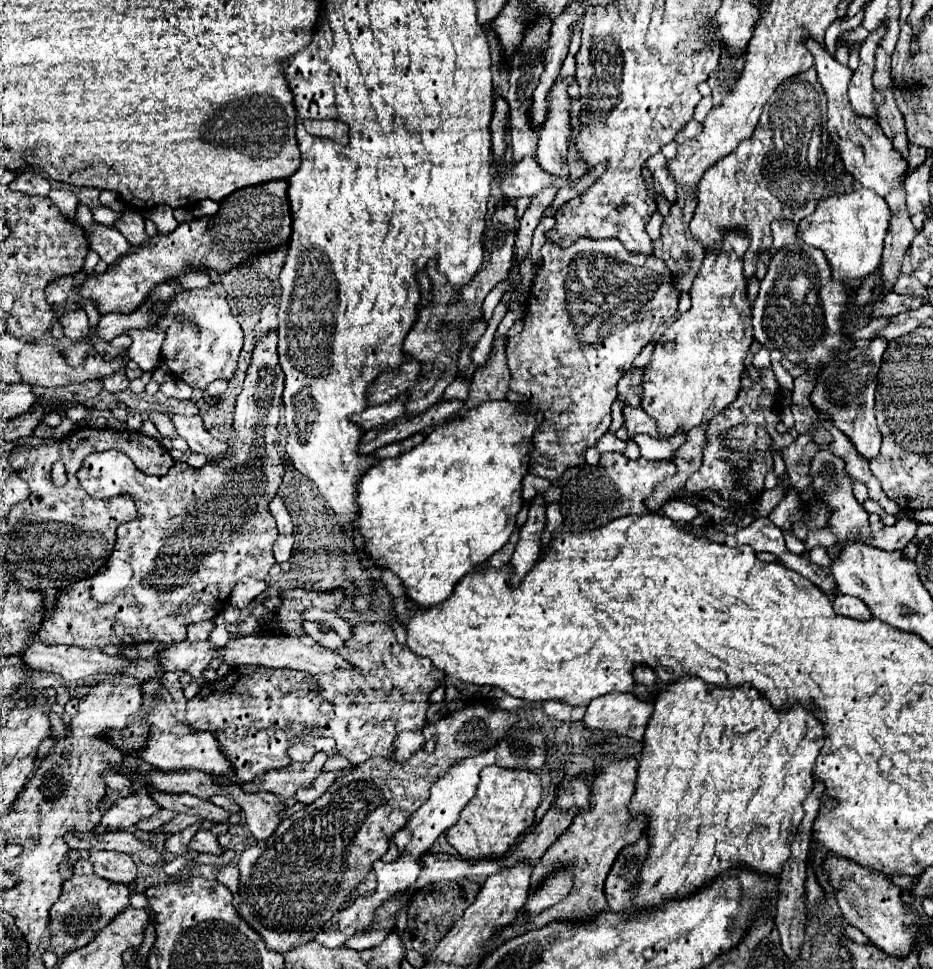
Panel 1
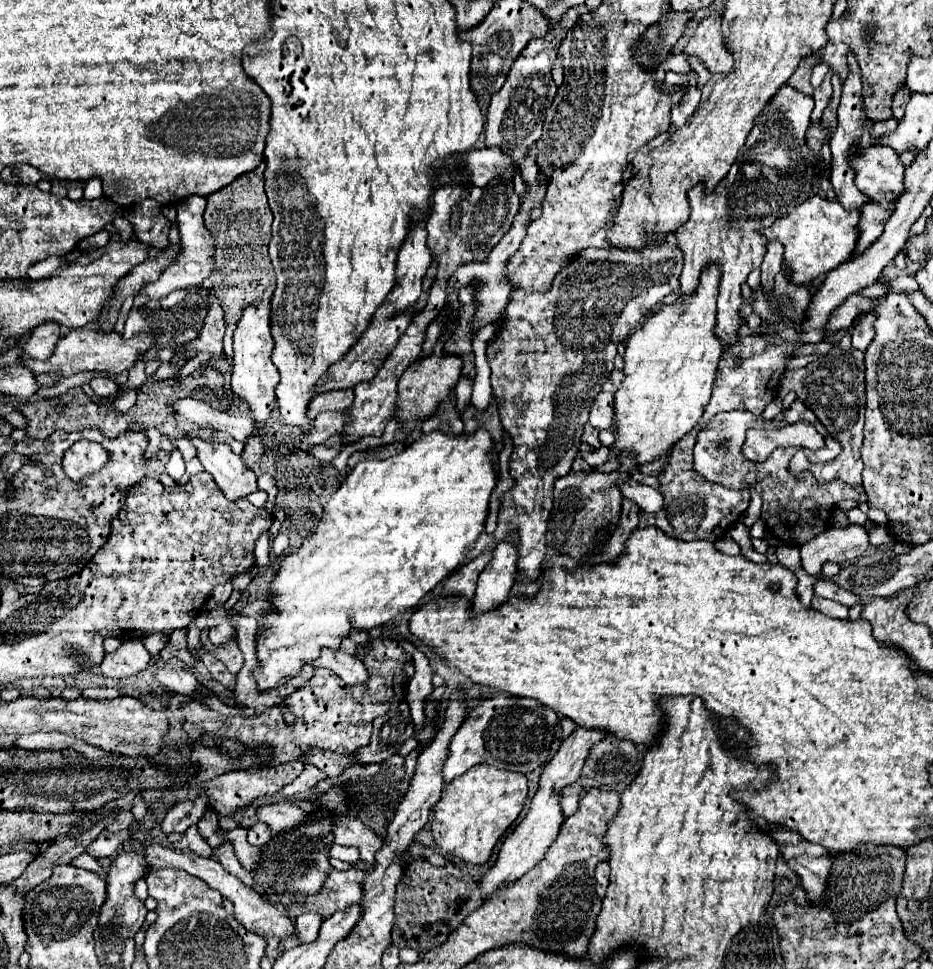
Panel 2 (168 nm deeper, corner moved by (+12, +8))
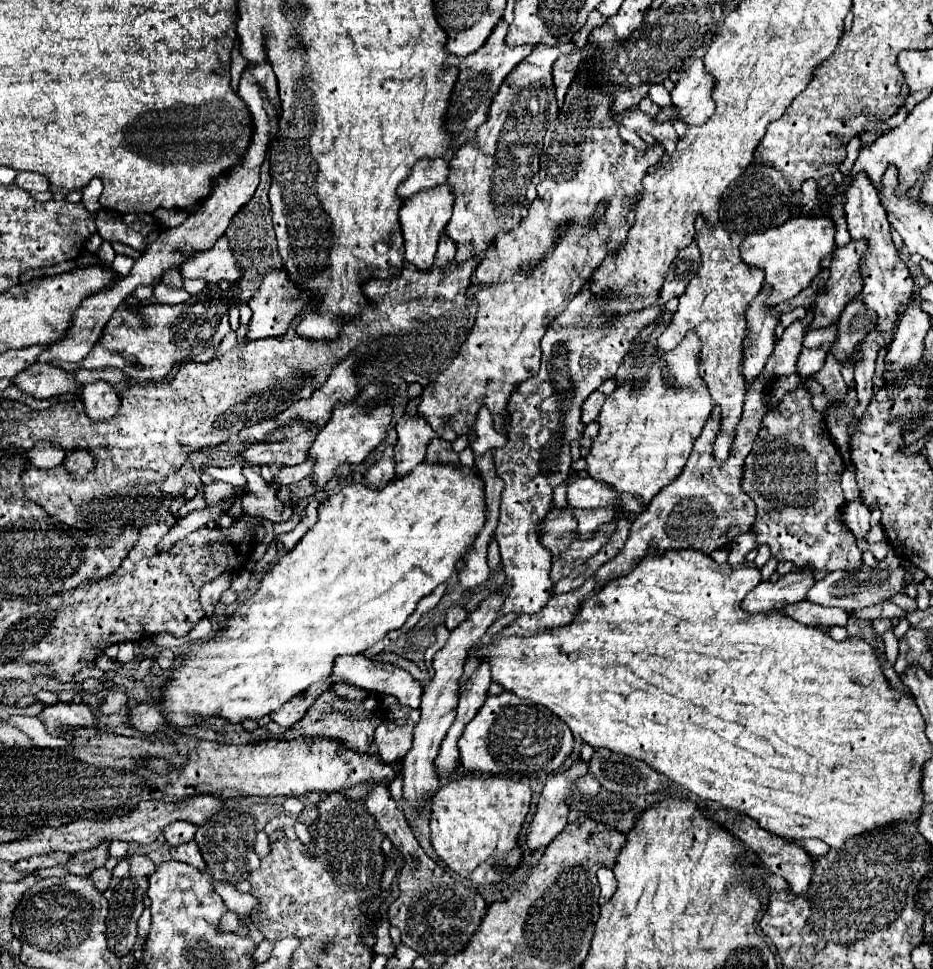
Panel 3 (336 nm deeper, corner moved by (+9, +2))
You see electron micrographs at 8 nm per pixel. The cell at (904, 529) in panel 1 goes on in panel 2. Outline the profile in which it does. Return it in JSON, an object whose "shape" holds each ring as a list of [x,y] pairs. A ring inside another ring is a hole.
{"shape":[[[848,524],[846,528],[828,528],[800,546],[802,566],[808,574],[820,572],[824,562],[848,562],[868,550],[868,534],[864,526]]]}

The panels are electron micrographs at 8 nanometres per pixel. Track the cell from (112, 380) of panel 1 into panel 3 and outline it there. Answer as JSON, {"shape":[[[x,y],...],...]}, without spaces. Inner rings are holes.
{"shape":[[[103,380],[87,384],[83,388],[81,400],[83,400],[87,416],[91,420],[109,418],[111,414],[115,414],[115,406],[119,404],[119,396],[117,396],[115,388],[109,382],[103,382]]]}

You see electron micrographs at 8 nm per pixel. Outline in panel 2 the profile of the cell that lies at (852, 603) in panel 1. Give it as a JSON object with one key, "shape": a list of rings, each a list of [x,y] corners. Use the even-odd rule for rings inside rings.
{"shape":[[[818,596],[812,598],[812,608],[816,608],[818,612],[830,616],[830,618],[848,618],[848,606],[836,602],[836,600],[820,600]]]}

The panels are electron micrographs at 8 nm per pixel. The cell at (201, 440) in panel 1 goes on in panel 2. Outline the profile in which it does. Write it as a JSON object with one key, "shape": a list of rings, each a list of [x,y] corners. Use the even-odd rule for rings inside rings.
{"shape":[[[188,436],[196,448],[196,458],[202,462],[204,470],[216,480],[218,488],[228,500],[238,500],[256,492],[256,474],[246,470],[242,458],[230,450],[228,444],[204,442],[198,436]]]}

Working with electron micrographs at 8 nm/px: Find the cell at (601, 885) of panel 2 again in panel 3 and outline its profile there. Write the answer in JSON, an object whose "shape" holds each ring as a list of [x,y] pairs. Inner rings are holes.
{"shape":[[[599,868],[597,870],[597,880],[599,880],[599,886],[601,886],[601,896],[599,896],[599,904],[603,906],[617,890],[617,878],[613,874],[613,870],[609,868]]]}

